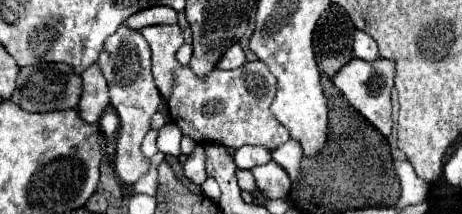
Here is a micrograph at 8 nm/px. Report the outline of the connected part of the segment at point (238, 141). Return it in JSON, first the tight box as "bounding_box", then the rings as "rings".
{"bounding_box":[168,62,290,150],"rings":[[[246,62],[236,70],[212,70],[208,76],[196,76],[192,68],[180,66],[174,72],[174,86],[168,98],[168,112],[182,134],[190,134],[198,144],[212,142],[228,148],[244,144],[276,150],[290,140],[288,130],[272,116],[270,104],[276,94],[276,80],[264,62]]]}

